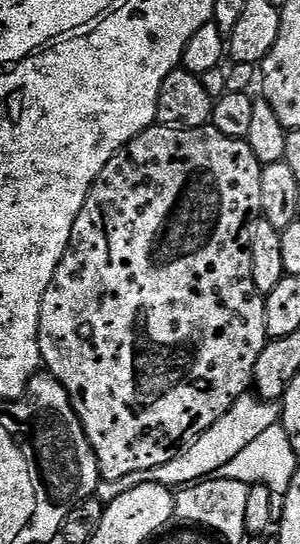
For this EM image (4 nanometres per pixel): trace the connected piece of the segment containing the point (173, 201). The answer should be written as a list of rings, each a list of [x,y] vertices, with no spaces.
[[[156,125],[144,129],[136,139],[129,141],[111,158],[109,165],[105,165],[105,169],[101,169],[97,181],[94,187],[92,187],[89,197],[85,201],[85,205],[81,209],[81,213],[77,213],[77,221],[73,225],[73,233],[71,234],[69,245],[61,257],[61,265],[57,265],[57,273],[53,277],[53,281],[49,285],[45,297],[41,301],[39,358],[42,366],[69,393],[71,407],[77,413],[77,417],[85,429],[87,439],[91,442],[91,448],[95,450],[97,465],[99,466],[99,478],[104,484],[115,483],[115,485],[119,485],[122,484],[125,477],[129,477],[129,473],[141,473],[149,469],[157,469],[169,461],[173,461],[173,457],[177,457],[181,452],[187,451],[242,395],[248,394],[252,390],[257,357],[261,357],[261,353],[267,348],[269,340],[267,330],[265,329],[265,297],[259,292],[257,285],[253,285],[253,253],[251,252],[248,240],[244,236],[254,228],[256,223],[260,222],[263,213],[261,209],[262,172],[263,164],[257,161],[257,153],[253,153],[253,149],[249,146],[246,139],[225,137],[225,133],[221,133],[213,125],[198,127],[197,129],[177,129],[176,127]]]

